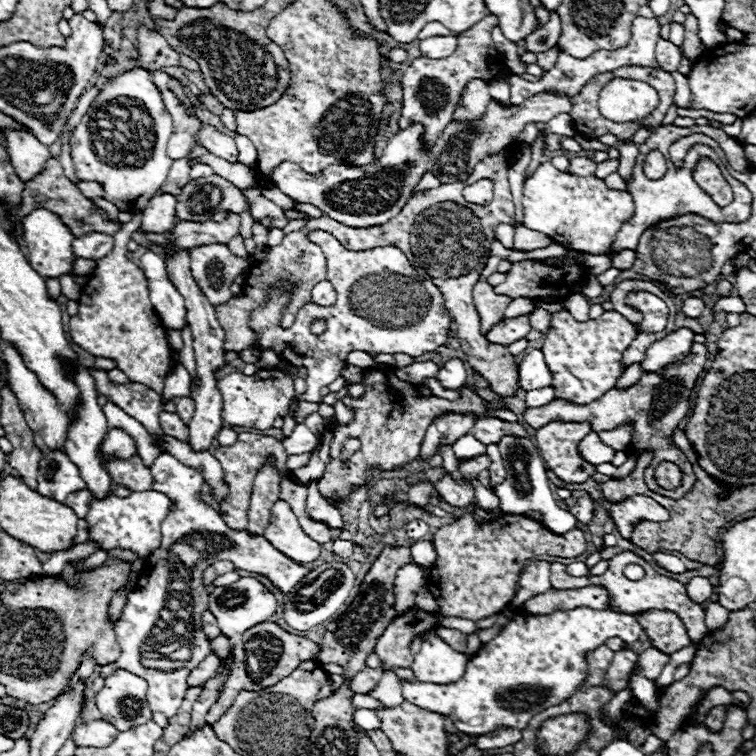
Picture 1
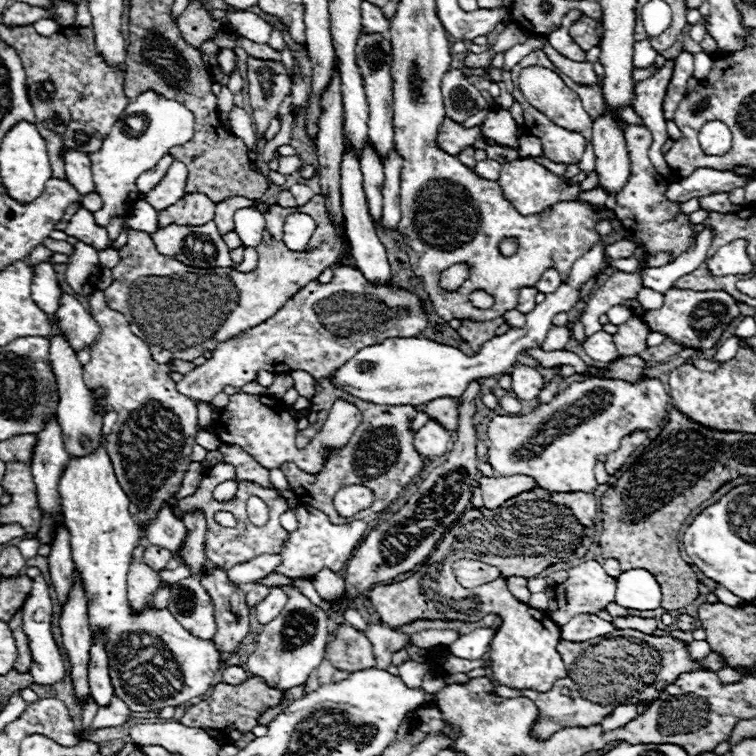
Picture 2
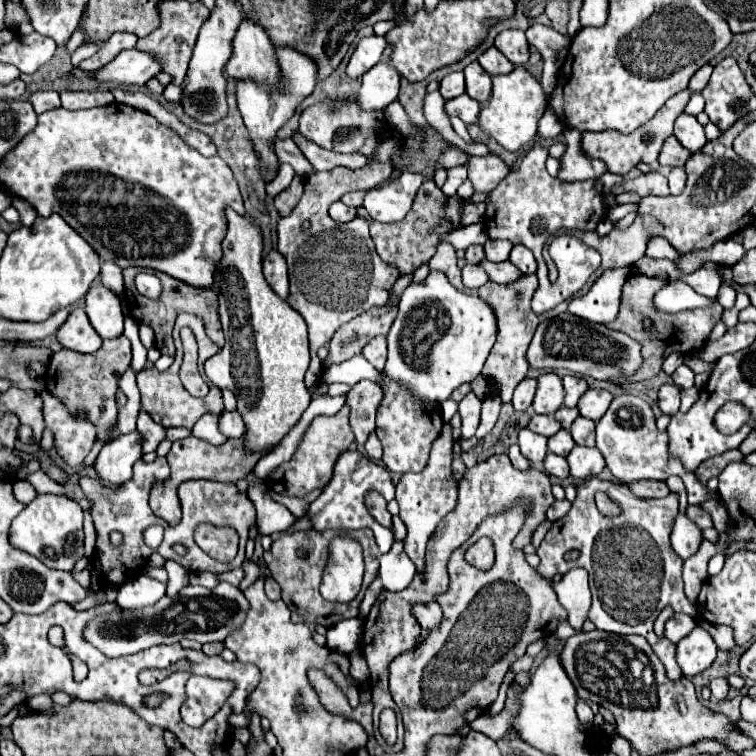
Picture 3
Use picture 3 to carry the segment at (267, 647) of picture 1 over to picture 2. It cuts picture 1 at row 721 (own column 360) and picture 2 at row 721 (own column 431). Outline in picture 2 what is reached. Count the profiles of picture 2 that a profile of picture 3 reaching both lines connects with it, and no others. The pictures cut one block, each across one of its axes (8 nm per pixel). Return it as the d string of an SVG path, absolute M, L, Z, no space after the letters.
M252 676L252 678L244 680L244 682L238 684L238 686L220 682L220 684L214 686L212 694L210 694L206 700L202 700L202 702L196 704L196 706L190 706L190 708L184 712L184 716L180 718L180 722L182 722L184 726L196 726L196 728L206 730L214 740L222 740L222 738L226 738L226 734L232 732L232 730L238 730L238 732L242 732L242 734L252 732L252 728L258 726L258 718L260 718L266 710L278 706L282 698L284 698L284 690L270 688L270 686L264 682L264 678L260 678L260 676Z

